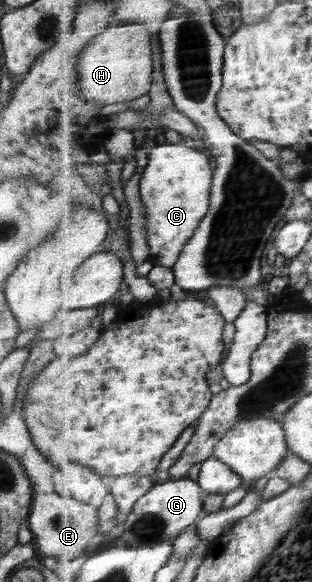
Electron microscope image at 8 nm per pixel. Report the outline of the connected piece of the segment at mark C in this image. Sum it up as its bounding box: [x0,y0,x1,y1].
[142,142,215,267]

